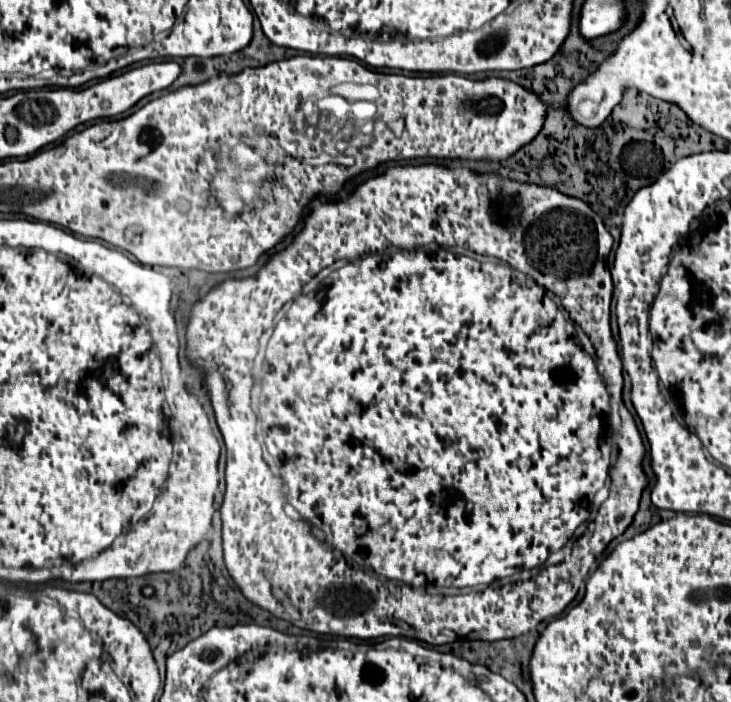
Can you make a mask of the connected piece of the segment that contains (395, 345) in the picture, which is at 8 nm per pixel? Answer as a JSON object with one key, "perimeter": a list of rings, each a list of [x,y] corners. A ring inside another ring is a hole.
{"perimeter":[[[425,164],[425,166],[395,166],[395,168],[389,168],[389,170],[387,170],[387,172],[385,172],[385,174],[381,174],[381,176],[375,176],[375,178],[369,178],[369,180],[367,180],[367,182],[363,182],[363,184],[361,184],[361,186],[359,186],[359,188],[357,188],[357,190],[355,190],[355,192],[353,192],[353,194],[351,194],[351,196],[345,196],[345,198],[341,198],[341,200],[339,200],[339,202],[329,202],[329,204],[317,204],[317,206],[315,206],[315,208],[313,208],[313,212],[311,212],[311,214],[309,214],[309,218],[307,218],[307,222],[305,222],[305,228],[303,228],[303,230],[301,230],[301,232],[299,232],[299,234],[297,234],[297,236],[295,236],[295,240],[293,240],[293,242],[291,242],[291,246],[287,246],[287,248],[285,248],[285,250],[283,250],[283,252],[279,252],[279,254],[275,254],[275,256],[271,256],[271,260],[269,260],[269,262],[267,262],[267,266],[263,266],[263,268],[261,268],[261,270],[259,270],[259,274],[257,274],[257,276],[255,276],[255,277],[250,277],[250,278],[245,278],[245,279],[239,279],[239,280],[225,280],[225,282],[223,282],[223,284],[219,284],[219,286],[217,286],[217,288],[213,288],[213,290],[211,290],[211,292],[209,292],[209,294],[207,294],[207,296],[203,296],[203,298],[201,298],[201,300],[199,300],[199,302],[197,302],[197,304],[195,304],[195,306],[193,306],[193,312],[191,312],[191,320],[189,320],[189,326],[187,326],[187,356],[189,356],[189,358],[191,358],[191,362],[195,362],[195,364],[197,364],[197,366],[201,366],[201,368],[203,368],[203,370],[205,370],[205,374],[207,374],[207,388],[209,388],[209,396],[211,396],[211,402],[213,402],[213,410],[215,410],[215,418],[217,418],[217,426],[219,426],[219,430],[221,430],[221,434],[223,434],[223,440],[225,440],[225,446],[227,446],[227,468],[225,468],[225,478],[227,478],[227,492],[225,492],[225,500],[223,500],[223,506],[221,506],[221,520],[223,520],[223,550],[225,550],[225,566],[227,566],[227,570],[229,570],[229,574],[231,574],[231,576],[233,576],[233,580],[235,580],[235,584],[237,584],[237,586],[239,586],[239,588],[241,588],[241,592],[243,592],[243,596],[245,596],[245,598],[249,598],[249,600],[251,600],[251,602],[253,602],[253,604],[257,604],[257,606],[261,606],[261,608],[265,608],[265,610],[269,610],[269,612],[271,612],[271,614],[275,614],[275,616],[279,616],[279,618],[285,618],[285,612],[281,612],[281,610],[279,610],[279,612],[277,612],[277,600],[275,600],[275,596],[273,596],[273,590],[271,590],[271,582],[269,582],[269,580],[267,580],[267,576],[269,576],[269,578],[271,578],[271,580],[273,580],[273,584],[275,584],[275,586],[277,586],[277,588],[281,588],[281,590],[285,590],[285,592],[287,592],[287,594],[289,594],[289,596],[291,596],[291,600],[293,600],[293,604],[295,604],[295,606],[297,606],[297,608],[299,608],[299,614],[301,614],[301,626],[303,626],[303,628],[309,628],[309,630],[313,630],[313,632],[321,632],[321,634],[337,634],[337,636],[345,636],[345,638],[359,638],[359,640],[373,640],[373,638],[381,638],[381,636],[403,636],[403,638],[411,638],[411,640],[419,640],[419,642],[427,642],[427,644],[431,644],[431,646],[439,646],[439,644],[447,644],[447,642],[455,642],[455,636],[457,636],[457,638],[469,638],[469,640],[487,640],[487,642],[495,642],[495,640],[503,640],[503,638],[515,638],[515,636],[521,636],[521,634],[527,634],[527,632],[531,632],[531,630],[535,630],[535,628],[537,628],[537,626],[539,626],[539,624],[541,624],[541,622],[545,622],[545,620],[549,620],[549,618],[553,618],[553,616],[559,616],[559,614],[561,614],[561,612],[563,612],[563,610],[565,610],[565,608],[567,608],[567,606],[569,606],[569,602],[571,602],[571,600],[573,600],[573,598],[575,598],[575,596],[577,596],[577,592],[579,592],[579,588],[581,588],[581,584],[583,584],[583,580],[585,580],[585,576],[587,576],[587,572],[589,572],[589,568],[591,568],[591,564],[593,564],[593,562],[595,562],[595,560],[597,560],[597,558],[599,558],[599,556],[601,556],[601,552],[603,552],[603,550],[605,550],[605,548],[607,548],[607,544],[609,544],[609,542],[611,542],[611,540],[613,540],[613,538],[617,538],[617,536],[621,536],[621,534],[623,534],[623,532],[625,532],[625,530],[627,530],[627,526],[629,526],[629,524],[631,524],[631,520],[633,520],[633,516],[635,516],[635,512],[637,512],[637,508],[639,508],[639,498],[641,498],[641,492],[643,492],[643,488],[645,488],[645,486],[647,486],[647,476],[645,476],[645,474],[643,474],[643,468],[641,468],[641,460],[643,460],[643,456],[645,456],[645,448],[643,448],[643,442],[641,442],[641,436],[639,436],[639,430],[637,430],[637,426],[635,426],[635,420],[633,420],[633,418],[631,418],[631,414],[621,414],[621,416],[623,416],[623,418],[621,418],[621,430],[619,430],[619,434],[617,434],[617,440],[619,440],[619,456],[617,456],[617,460],[615,460],[615,464],[613,464],[613,468],[611,468],[611,472],[609,472],[609,462],[611,462],[611,452],[609,452],[609,442],[607,442],[607,434],[605,434],[605,412],[607,412],[607,408],[609,408],[609,394],[607,394],[607,390],[605,390],[605,384],[607,384],[607,386],[623,386],[623,376],[621,376],[621,358],[619,358],[619,354],[617,354],[617,346],[615,346],[615,340],[613,340],[613,336],[611,336],[611,326],[609,326],[609,308],[611,308],[611,294],[613,294],[613,282],[611,282],[611,274],[609,274],[609,268],[607,268],[607,254],[609,254],[609,252],[611,252],[611,246],[613,246],[613,238],[611,238],[611,234],[609,234],[609,232],[607,232],[607,228],[605,228],[605,226],[603,226],[603,222],[601,222],[601,218],[599,218],[599,216],[597,216],[597,214],[595,214],[595,212],[593,212],[593,210],[591,210],[591,208],[589,208],[589,206],[585,206],[585,202],[581,202],[581,200],[575,200],[575,198],[569,198],[569,196],[565,196],[565,194],[561,194],[561,192],[559,192],[559,190],[555,190],[555,188],[543,188],[543,186],[535,186],[535,184],[521,184],[521,182],[511,182],[511,180],[505,180],[505,178],[499,178],[499,176],[495,176],[495,174],[485,174],[485,176],[479,176],[479,174],[473,174],[473,172],[471,172],[471,170],[465,170],[465,168],[443,168],[443,166],[435,166],[435,164]],[[338,260],[345,260],[345,261],[346,261],[346,262],[347,262],[347,264],[345,264],[345,266],[343,266],[343,267],[341,267],[341,268],[339,268],[339,269],[336,269],[336,270],[333,270],[333,271],[332,271],[332,272],[331,272],[331,276],[327,276],[327,280],[325,280],[325,281],[323,281],[323,285],[322,285],[322,287],[321,287],[321,288],[320,288],[320,289],[318,289],[318,290],[315,290],[315,291],[311,291],[311,292],[310,292],[310,293],[308,293],[308,294],[304,294],[304,293],[303,293],[303,292],[302,292],[302,289],[303,289],[303,287],[304,287],[304,286],[305,286],[305,285],[306,285],[306,284],[308,284],[308,283],[309,283],[309,282],[310,282],[310,281],[311,281],[311,280],[313,280],[313,278],[315,278],[315,277],[316,277],[316,276],[317,276],[317,274],[319,274],[319,272],[321,272],[321,270],[323,270],[323,269],[325,269],[325,268],[328,268],[328,267],[331,267],[331,266],[332,266],[332,265],[333,265],[333,262],[337,262],[337,261],[338,261]],[[533,272],[539,272],[539,274],[543,274],[543,276],[553,276],[553,274],[555,274],[555,278],[557,278],[557,281],[556,281],[556,283],[555,283],[555,285],[554,285],[554,294],[555,294],[555,295],[556,295],[556,297],[557,297],[557,298],[559,298],[559,299],[560,299],[560,308],[561,308],[561,309],[562,309],[562,308],[565,308],[565,310],[567,310],[567,312],[569,312],[569,316],[571,316],[571,320],[573,320],[573,322],[577,322],[577,324],[579,324],[579,326],[581,326],[581,328],[583,328],[583,330],[585,330],[585,334],[587,334],[587,336],[589,336],[589,338],[591,338],[591,342],[593,342],[593,348],[595,348],[595,354],[597,354],[597,358],[599,358],[599,360],[601,360],[601,364],[603,364],[603,366],[601,366],[601,376],[603,376],[603,378],[601,378],[601,376],[599,376],[599,372],[597,372],[597,368],[595,368],[595,360],[593,360],[593,358],[591,358],[591,356],[589,356],[589,354],[587,354],[587,352],[585,352],[585,350],[583,350],[583,348],[581,348],[581,342],[579,342],[579,338],[577,338],[577,334],[575,334],[575,326],[573,326],[573,322],[571,322],[571,320],[567,320],[567,318],[565,318],[565,316],[563,316],[563,314],[561,314],[561,310],[559,310],[559,308],[557,308],[557,304],[555,304],[555,302],[553,302],[553,300],[551,300],[551,298],[549,298],[549,296],[547,296],[547,292],[545,292],[545,288],[539,288],[539,286],[535,286],[535,282],[533,282],[533,280],[531,280],[531,278],[529,278],[529,274],[533,274]],[[587,518],[589,518],[589,519],[590,519],[590,520],[589,520],[589,521],[591,521],[591,520],[593,520],[593,522],[589,522],[589,526],[587,526],[587,525],[582,525],[582,526],[579,526],[579,524],[581,524],[581,522],[585,522],[585,520],[587,520]],[[322,530],[323,530],[323,532],[325,532],[325,540],[319,540],[319,538],[317,538],[317,536],[315,536],[315,534],[313,534],[313,532],[322,532]],[[333,548],[339,548],[339,550],[341,550],[341,552],[343,552],[343,554],[347,554],[347,556],[349,556],[349,558],[351,558],[351,560],[353,560],[353,562],[357,562],[357,564],[359,564],[359,566],[371,566],[371,568],[373,568],[373,570],[375,570],[375,572],[377,572],[377,574],[381,574],[381,576],[385,576],[385,578],[387,578],[387,580],[377,580],[377,578],[373,578],[373,576],[371,576],[371,574],[369,574],[369,572],[365,572],[365,570],[361,570],[361,568],[359,568],[359,566],[355,566],[355,564],[351,564],[351,562],[349,562],[349,560],[347,560],[347,562],[345,562],[345,560],[341,560],[341,558],[339,558],[339,560],[337,560],[337,558],[335,558],[335,554],[334,554],[334,553],[333,553]],[[545,560],[547,560],[547,561],[546,561],[546,563],[545,563],[545,565],[546,565],[546,566],[547,566],[547,568],[541,568],[541,570],[539,570],[539,572],[537,572],[537,574],[535,574],[535,576],[521,576],[521,574],[520,574],[520,573],[517,573],[517,574],[515,574],[515,575],[513,575],[513,576],[511,576],[511,577],[508,577],[508,578],[506,578],[506,579],[501,579],[501,580],[500,580],[500,584],[501,584],[501,585],[505,585],[505,586],[497,586],[497,584],[493,584],[493,586],[487,586],[487,582],[491,582],[491,580],[499,580],[499,578],[505,578],[505,576],[507,576],[507,572],[519,572],[519,570],[531,570],[531,568],[535,568],[535,566],[541,566],[541,564],[543,564],[543,562],[545,562]],[[437,564],[441,564],[441,574],[443,574],[443,578],[441,578],[441,580],[439,580],[439,578],[437,578],[437,574],[439,574],[439,566],[437,566]],[[431,582],[445,582],[445,586],[447,586],[447,588],[449,588],[449,586],[457,586],[457,588],[467,588],[467,586],[479,586],[479,588],[471,588],[471,590],[469,590],[469,592],[463,592],[463,594],[457,594],[457,596],[445,596],[445,594],[429,594],[429,592],[427,592],[427,590],[425,590],[425,586],[427,586],[427,584],[431,584]]]}

